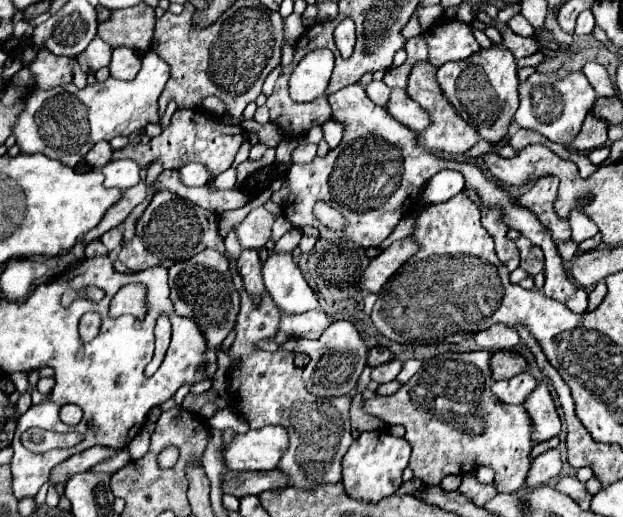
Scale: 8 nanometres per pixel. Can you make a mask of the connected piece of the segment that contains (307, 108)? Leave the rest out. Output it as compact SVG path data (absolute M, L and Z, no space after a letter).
M292 64L282 68L280 78L276 80L274 94L266 100L270 108L270 120L276 122L286 136L306 134L312 126L320 126L328 120L328 100L320 98L314 102L298 104L288 94L288 80L292 74Z

